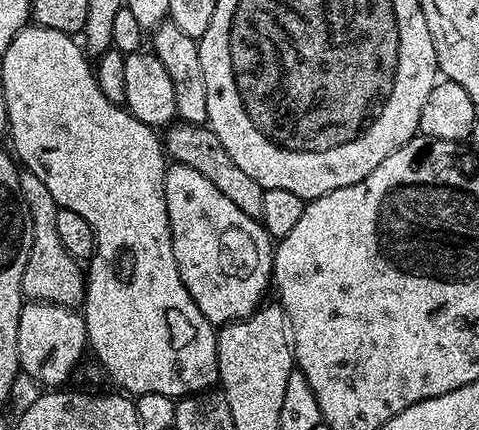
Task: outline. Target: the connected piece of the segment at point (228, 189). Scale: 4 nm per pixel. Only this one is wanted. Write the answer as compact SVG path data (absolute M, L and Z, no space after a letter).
M176 121L167 128L166 134L163 136L162 146L175 162L190 165L190 169L198 169L198 173L202 173L202 177L206 177L206 181L210 181L214 189L219 189L223 195L230 197L230 201L234 201L234 205L238 205L242 213L259 219L264 188L258 185L258 181L254 181L254 177L246 177L246 173L242 173L242 169L238 169L238 165L230 161L230 153L222 149L222 141L218 141L211 127Z

